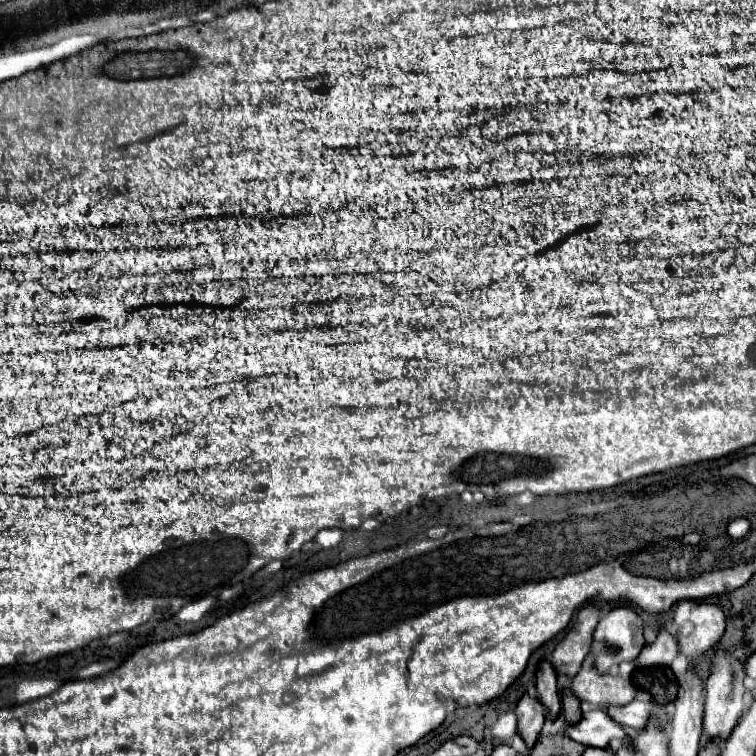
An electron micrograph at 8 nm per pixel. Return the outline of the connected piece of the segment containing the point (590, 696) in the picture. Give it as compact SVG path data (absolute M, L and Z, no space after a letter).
M592 653L586 655L582 669L572 679L572 691L580 701L592 701L594 705L608 705L608 703L610 705L628 705L636 697L636 687L632 683L628 683L626 679L622 679L620 675L612 677L612 675L606 675L606 673L598 673Z

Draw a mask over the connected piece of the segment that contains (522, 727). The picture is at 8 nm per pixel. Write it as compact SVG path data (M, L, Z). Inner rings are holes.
M524 693L524 697L516 705L516 715L518 715L518 731L526 747L530 749L536 743L538 733L546 721L544 705L536 697L530 697L528 693Z

